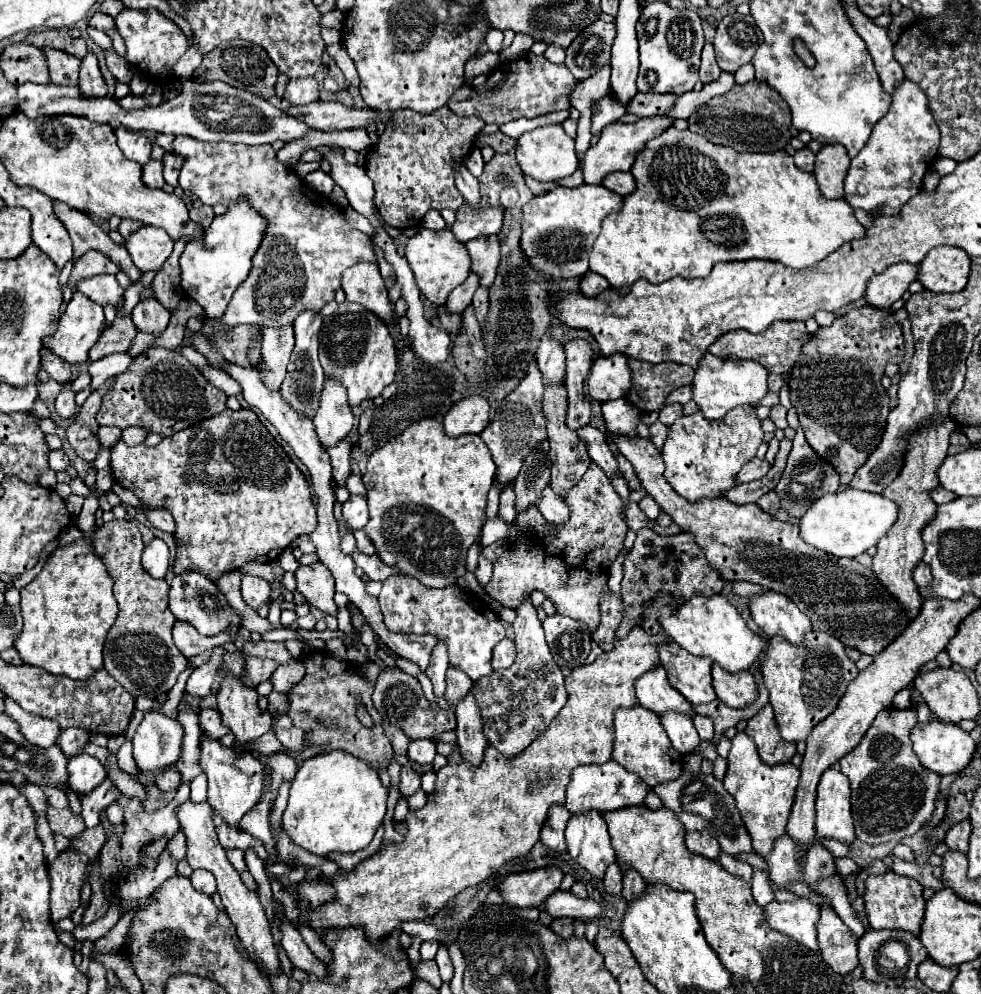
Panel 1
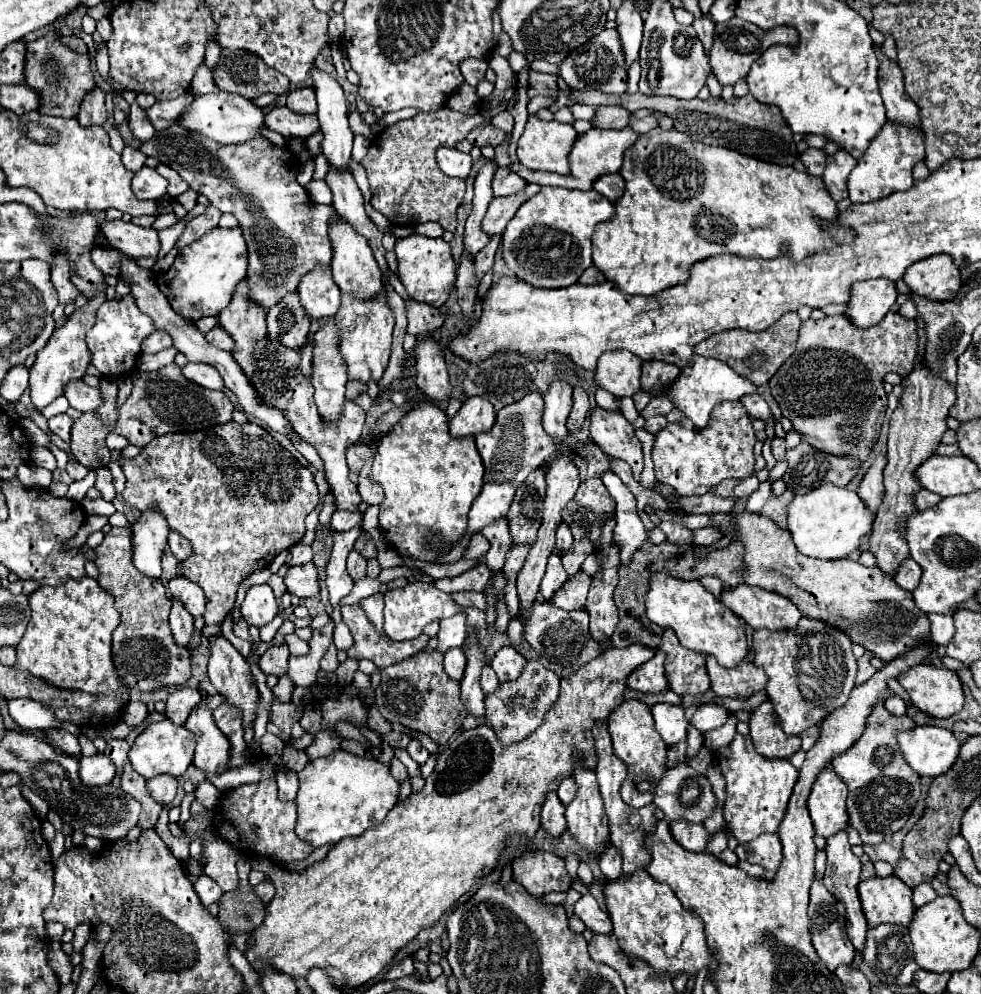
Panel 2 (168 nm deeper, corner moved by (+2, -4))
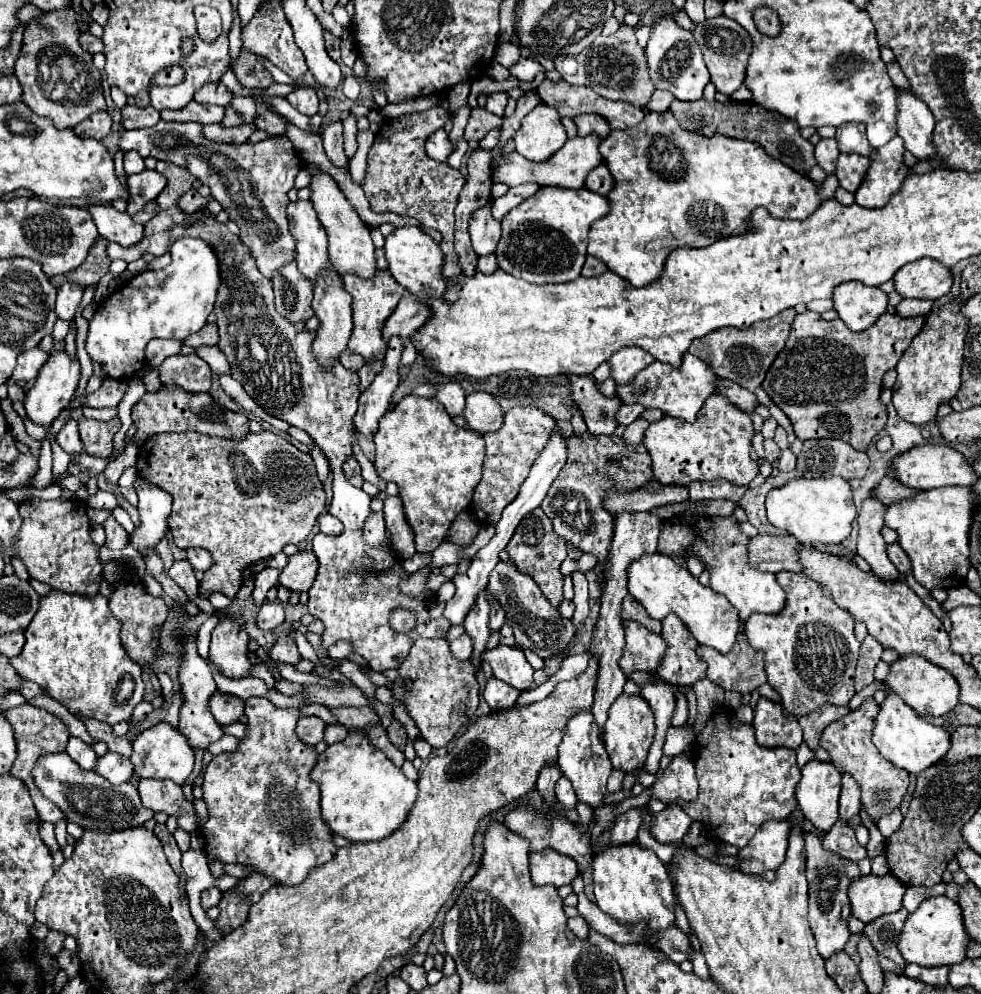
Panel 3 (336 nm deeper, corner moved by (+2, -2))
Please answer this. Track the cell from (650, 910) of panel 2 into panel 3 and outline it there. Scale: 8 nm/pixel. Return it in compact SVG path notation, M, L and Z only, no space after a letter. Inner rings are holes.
M634 844L604 848L600 854L594 856L592 878L594 878L596 904L628 930L634 924L646 922L646 928L642 934L644 938L650 938L652 934L658 934L674 926L674 920L676 920L674 884L668 876L666 866L658 860L658 856L652 850L642 850L640 846L634 846Z

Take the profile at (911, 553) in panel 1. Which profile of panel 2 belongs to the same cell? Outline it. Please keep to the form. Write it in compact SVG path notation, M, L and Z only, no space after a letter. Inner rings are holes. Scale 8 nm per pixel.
M920 358L914 364L914 370L902 382L904 390L898 402L898 408L890 420L890 434L888 434L888 464L884 468L884 486L886 496L880 504L876 514L876 522L870 536L870 550L878 560L878 568L890 576L894 576L894 568L908 558L908 544L902 540L902 526L906 516L912 514L914 494L920 490L920 484L914 478L914 468L918 468L926 458L930 458L940 444L942 434L946 432L946 416L948 408L956 402L956 388L946 384L946 380L938 380L930 368L926 368L924 360Z

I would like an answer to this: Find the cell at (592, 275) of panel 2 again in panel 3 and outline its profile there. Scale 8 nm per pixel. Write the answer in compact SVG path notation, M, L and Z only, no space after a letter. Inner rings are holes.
M588 256L586 258L586 264L584 264L584 270L582 270L582 276L600 276L600 274L604 274L608 268L600 262L600 260L596 260L594 256Z

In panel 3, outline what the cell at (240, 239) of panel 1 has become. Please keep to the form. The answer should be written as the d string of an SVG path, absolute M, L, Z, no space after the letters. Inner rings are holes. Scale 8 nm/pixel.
M180 238L170 248L172 262L162 270L146 270L130 280L130 284L120 286L114 294L110 294L90 318L90 330L86 338L86 352L90 354L92 362L100 364L102 372L108 378L126 380L144 368L144 346L152 338L176 338L184 340L190 334L198 332L204 324L208 314L214 308L214 300L220 288L220 264L216 252L206 244L202 238Z

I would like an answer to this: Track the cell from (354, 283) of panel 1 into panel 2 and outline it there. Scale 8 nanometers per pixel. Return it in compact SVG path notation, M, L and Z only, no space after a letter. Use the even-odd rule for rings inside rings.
M334 214L334 220L330 220L330 242L334 244L334 260L330 266L332 266L332 276L338 288L358 298L366 298L366 300L374 298L384 288L384 284L382 284L382 272L374 260L368 240L360 236L350 224L346 224L342 216Z

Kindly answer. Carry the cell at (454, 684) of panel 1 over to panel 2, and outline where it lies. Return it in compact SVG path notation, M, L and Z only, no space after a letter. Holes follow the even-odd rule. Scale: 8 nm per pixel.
M450 648L450 652L446 652L444 656L446 674L454 680L460 680L464 676L464 668L466 668L466 656L462 648Z

